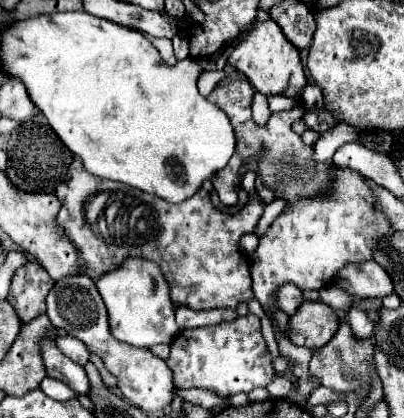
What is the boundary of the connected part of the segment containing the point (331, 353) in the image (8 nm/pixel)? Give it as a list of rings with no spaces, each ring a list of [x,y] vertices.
[[[341,320],[337,334],[319,350],[313,352],[309,372],[321,380],[323,386],[333,388],[337,392],[361,392],[361,402],[367,398],[371,388],[371,372],[375,370],[373,362],[373,344],[369,340],[357,340],[351,334],[347,320]]]

